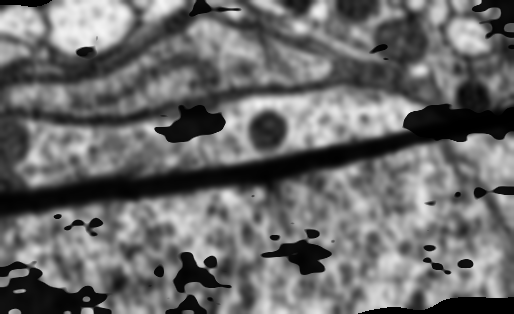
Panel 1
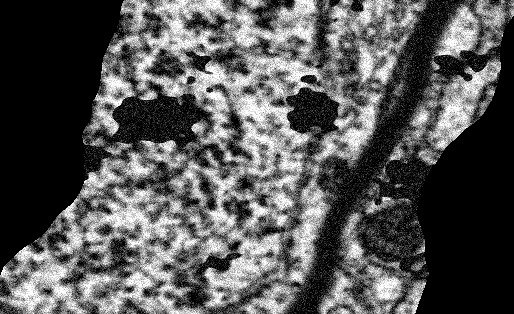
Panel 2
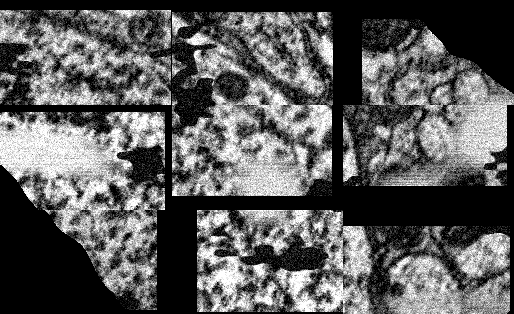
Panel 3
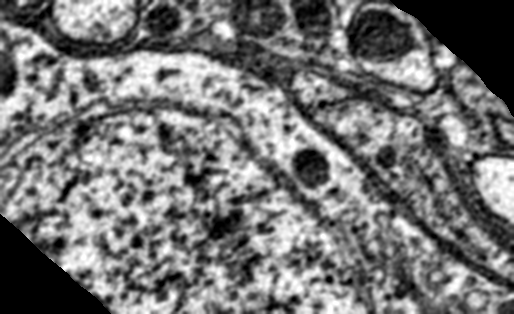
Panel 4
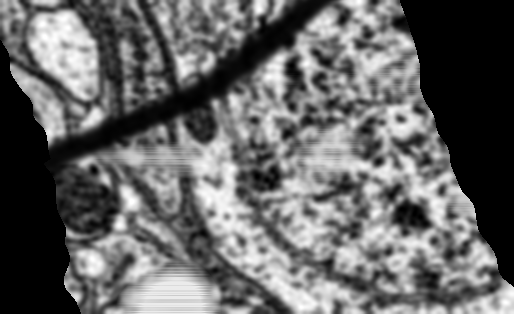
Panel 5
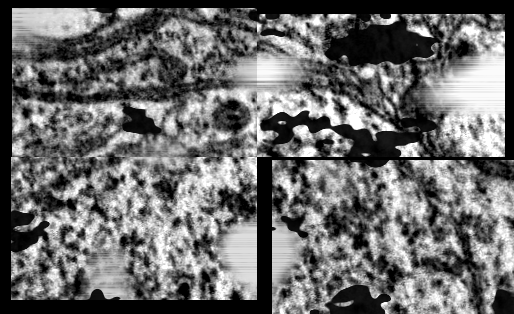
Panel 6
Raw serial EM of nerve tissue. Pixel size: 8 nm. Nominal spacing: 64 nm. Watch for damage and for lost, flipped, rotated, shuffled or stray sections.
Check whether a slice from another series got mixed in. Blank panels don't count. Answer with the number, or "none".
none

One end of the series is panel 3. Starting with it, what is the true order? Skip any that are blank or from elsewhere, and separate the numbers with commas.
3, 2, 5, 6, 1, 4

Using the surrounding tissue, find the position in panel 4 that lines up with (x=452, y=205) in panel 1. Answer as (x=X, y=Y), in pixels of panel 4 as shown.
(x=86, y=146)

